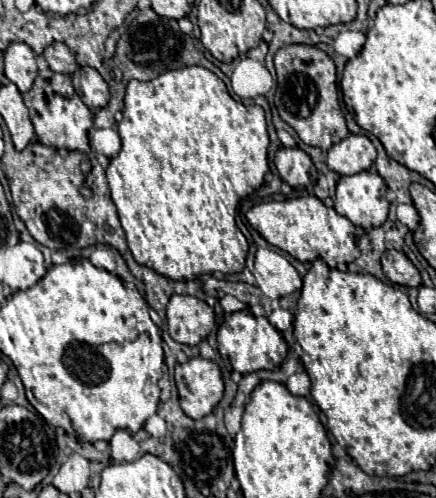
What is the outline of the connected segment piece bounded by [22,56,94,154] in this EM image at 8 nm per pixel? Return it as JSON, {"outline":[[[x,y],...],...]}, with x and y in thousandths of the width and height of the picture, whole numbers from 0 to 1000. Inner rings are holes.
{"outline":[[[87,112],[87,153],[78,161],[73,181],[55,185],[50,197],[55,197],[60,217],[69,221],[69,237],[73,237],[83,273],[101,293],[174,301],[188,309],[206,305],[202,261],[211,257],[216,233],[202,221],[202,213],[183,201],[183,193],[174,193],[174,185],[165,177],[165,161],[156,149],[119,145],[110,137],[110,129],[101,124],[101,116]]]}

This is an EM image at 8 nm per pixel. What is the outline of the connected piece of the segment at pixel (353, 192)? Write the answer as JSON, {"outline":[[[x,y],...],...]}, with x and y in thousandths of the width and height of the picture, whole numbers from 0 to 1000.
{"outline":[[[862,341],[784,353],[764,402],[780,434],[798,434],[807,450],[835,462],[876,454],[890,438],[894,408],[885,402],[885,365]]]}

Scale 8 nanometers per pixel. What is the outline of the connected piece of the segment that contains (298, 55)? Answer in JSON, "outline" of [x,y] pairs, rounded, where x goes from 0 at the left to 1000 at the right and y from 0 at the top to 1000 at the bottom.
{"outline":[[[670,88],[638,100],[638,108],[628,112],[628,133],[638,149],[628,213],[642,237],[679,261],[683,277],[697,289],[725,293],[743,305],[761,289],[789,281],[789,273],[798,273],[798,257],[775,209],[771,133],[761,116],[748,104],[729,100],[725,92]]]}

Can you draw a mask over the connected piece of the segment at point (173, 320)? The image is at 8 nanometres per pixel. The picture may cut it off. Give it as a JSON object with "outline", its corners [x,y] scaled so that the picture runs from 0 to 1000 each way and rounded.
{"outline":[[[399,590],[381,618],[385,667],[394,683],[454,695],[491,659],[491,622],[440,594]]]}

